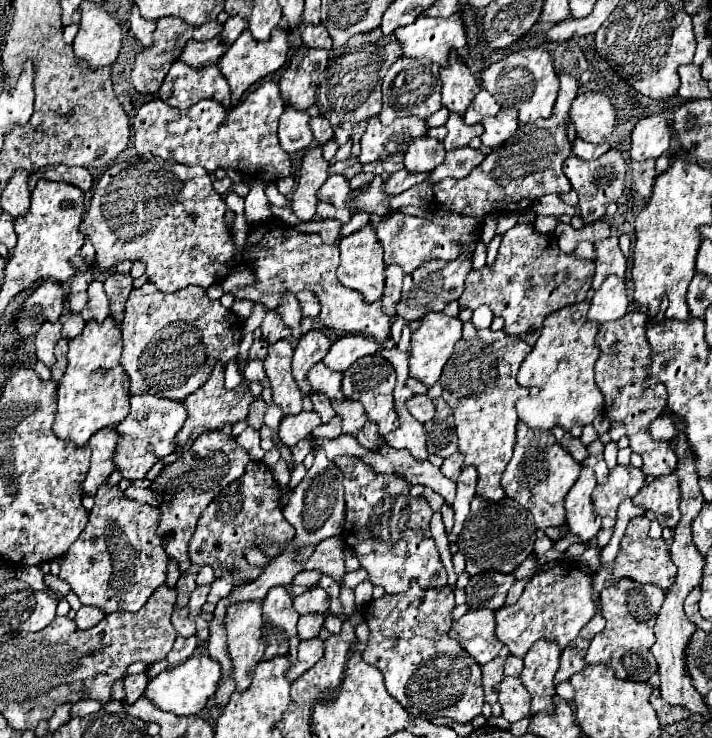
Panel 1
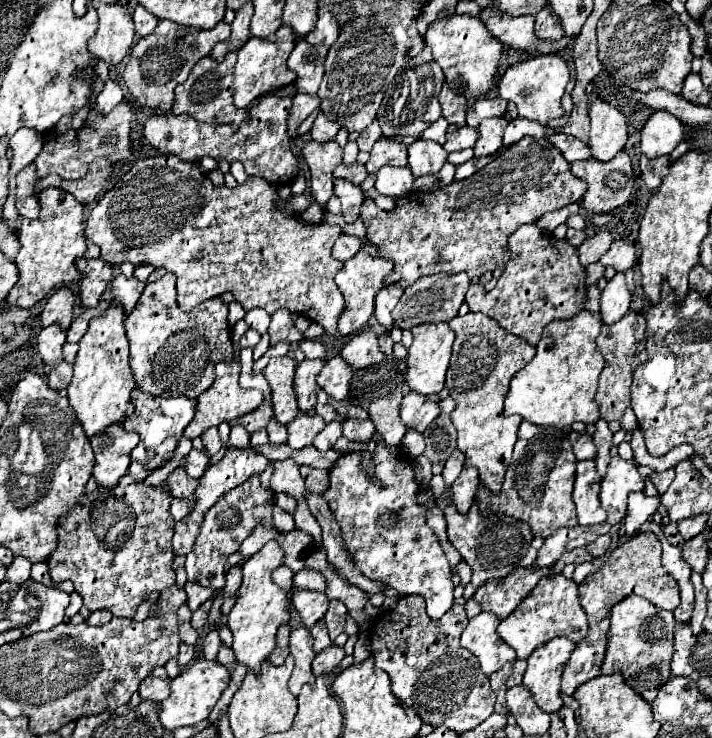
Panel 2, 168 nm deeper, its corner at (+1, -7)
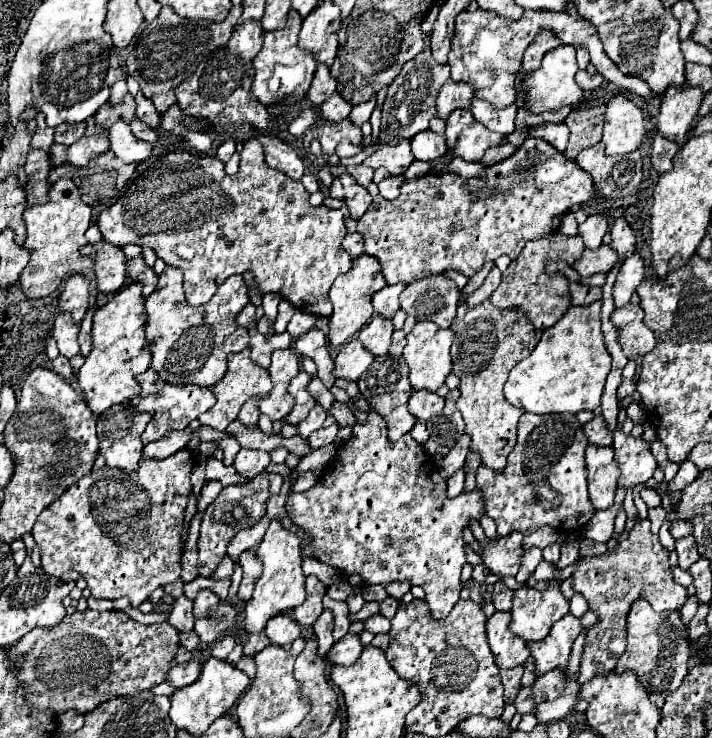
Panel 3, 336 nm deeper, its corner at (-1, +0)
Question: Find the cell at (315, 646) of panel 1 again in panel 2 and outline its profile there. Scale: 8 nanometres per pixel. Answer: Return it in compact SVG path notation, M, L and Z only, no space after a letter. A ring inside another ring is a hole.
M329 645L327 649L323 649L321 653L315 655L313 659L313 675L321 675L321 673L333 673L339 665L339 661L345 657L343 647L337 645Z

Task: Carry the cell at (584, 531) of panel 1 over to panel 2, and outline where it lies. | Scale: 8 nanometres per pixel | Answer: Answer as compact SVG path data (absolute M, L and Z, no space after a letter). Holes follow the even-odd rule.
M579 461L575 475L573 503L579 525L599 525L605 521L605 509L599 503L601 477L595 471L595 461Z

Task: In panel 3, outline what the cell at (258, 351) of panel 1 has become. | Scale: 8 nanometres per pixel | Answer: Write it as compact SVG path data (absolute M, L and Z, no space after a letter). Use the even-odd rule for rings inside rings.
M267 294L263 296L263 310L265 310L265 316L273 322L275 316L277 316L277 304L281 302L281 296L277 294Z

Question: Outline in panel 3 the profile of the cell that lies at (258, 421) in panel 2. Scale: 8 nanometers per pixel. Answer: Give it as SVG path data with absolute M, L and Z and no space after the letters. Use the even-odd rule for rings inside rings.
M251 398L251 400L247 400L247 402L243 404L243 408L241 408L241 412L239 412L239 420L241 420L243 424L247 424L247 426L257 426L257 418L259 418L259 408L257 408L257 404L259 404L259 398Z

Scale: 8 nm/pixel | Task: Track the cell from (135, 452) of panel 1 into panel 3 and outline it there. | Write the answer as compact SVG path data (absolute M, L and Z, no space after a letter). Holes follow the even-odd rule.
M149 368L147 372L139 374L139 386L141 392L131 400L135 408L141 408L141 412L155 412L153 420L147 424L147 430L143 432L143 442L159 440L167 436L171 430L183 430L187 428L199 414L207 412L215 404L215 396L211 386L197 386L197 384L167 384L159 378L159 374Z

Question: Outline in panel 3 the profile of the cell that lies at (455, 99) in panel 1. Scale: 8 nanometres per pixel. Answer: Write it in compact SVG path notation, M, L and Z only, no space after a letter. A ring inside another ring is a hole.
M447 80L437 96L437 118L447 120L455 108L469 108L473 100L473 88L469 84L459 84Z

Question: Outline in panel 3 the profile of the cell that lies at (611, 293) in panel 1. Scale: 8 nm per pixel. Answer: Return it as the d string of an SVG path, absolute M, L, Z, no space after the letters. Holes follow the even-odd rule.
M633 252L621 266L619 270L619 276L617 276L617 282L615 282L615 290L613 290L613 296L615 296L615 308L623 308L625 304L629 304L631 300L631 294L635 292L635 288L639 286L639 282L643 280L643 258Z

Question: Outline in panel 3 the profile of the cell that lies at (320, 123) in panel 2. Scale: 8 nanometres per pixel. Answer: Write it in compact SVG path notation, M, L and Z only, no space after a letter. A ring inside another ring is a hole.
M335 94L335 96L331 96L325 104L321 104L321 116L323 116L327 122L343 120L343 118L349 116L351 108L353 108L353 106L351 106L341 94Z

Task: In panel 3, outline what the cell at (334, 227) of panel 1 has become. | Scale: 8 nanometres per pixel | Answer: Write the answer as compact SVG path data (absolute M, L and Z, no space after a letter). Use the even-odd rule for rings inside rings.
M357 232L345 236L343 248L347 250L347 254L349 254L351 258L357 258L357 256L363 256L363 254L365 254L365 250L363 250L363 238L361 238Z

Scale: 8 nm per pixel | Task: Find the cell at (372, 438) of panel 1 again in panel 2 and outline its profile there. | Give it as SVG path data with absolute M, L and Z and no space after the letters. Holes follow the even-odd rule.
M351 419L351 421L343 423L343 437L347 437L349 441L367 443L367 441L371 441L373 433L375 433L375 427L373 427L371 419L367 419L367 421Z

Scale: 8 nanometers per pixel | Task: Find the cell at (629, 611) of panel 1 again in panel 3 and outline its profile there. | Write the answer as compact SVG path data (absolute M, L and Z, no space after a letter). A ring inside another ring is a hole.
M639 598L627 618L627 652L619 658L615 672L631 670L649 694L649 700L661 708L669 692L677 690L687 672L691 670L691 648L687 628L679 612L655 612L651 604Z

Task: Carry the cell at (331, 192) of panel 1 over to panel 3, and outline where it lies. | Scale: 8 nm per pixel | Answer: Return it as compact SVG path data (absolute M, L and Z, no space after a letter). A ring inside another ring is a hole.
M343 174L341 182L343 182L343 190L345 190L345 204L351 212L351 218L359 220L371 204L371 194L363 186L359 186L351 174Z

